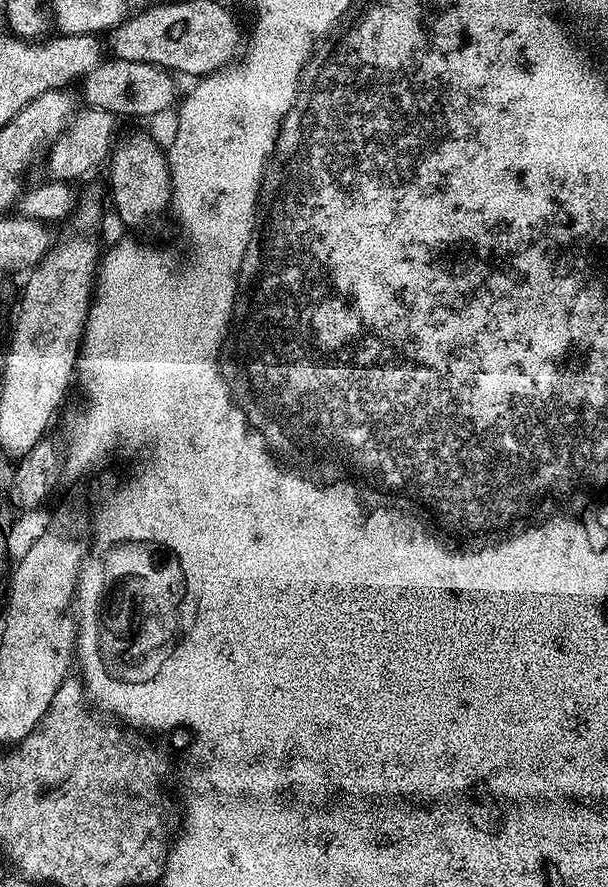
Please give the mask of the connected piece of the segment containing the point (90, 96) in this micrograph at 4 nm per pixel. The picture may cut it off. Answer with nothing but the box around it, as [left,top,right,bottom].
[80,57,175,117]

